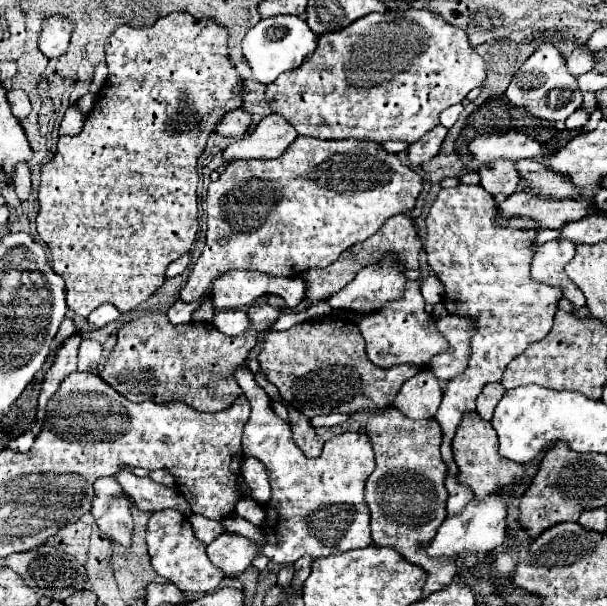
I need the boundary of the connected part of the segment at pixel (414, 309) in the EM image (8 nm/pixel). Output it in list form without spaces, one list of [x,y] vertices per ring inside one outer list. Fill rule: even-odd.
[[[409,282],[405,288],[405,296],[401,300],[387,304],[387,308],[381,308],[373,314],[357,316],[355,322],[361,328],[361,334],[365,338],[369,360],[379,368],[413,364],[419,370],[427,370],[431,364],[431,358],[445,352],[445,348],[449,348],[441,332],[437,332],[435,318],[425,312],[425,302],[419,290],[419,282]]]

